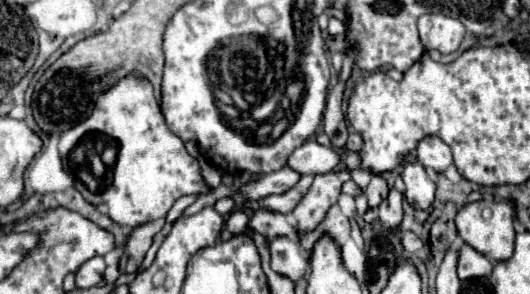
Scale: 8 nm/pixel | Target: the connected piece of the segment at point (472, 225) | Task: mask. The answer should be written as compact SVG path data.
M480 200L480 202L472 202L466 204L458 214L456 214L456 228L458 228L458 236L470 244L476 252L484 254L490 260L502 262L508 260L514 252L514 228L512 228L512 220L514 220L514 204L512 202L488 202L488 200Z

